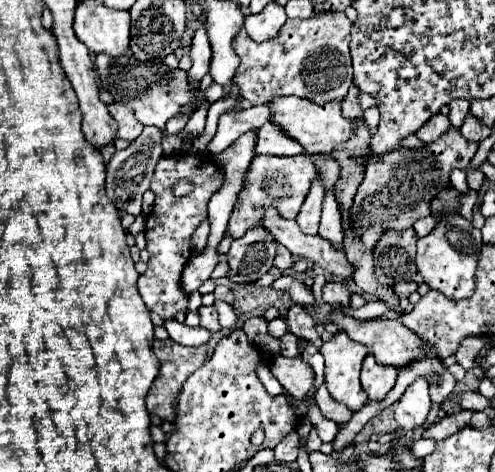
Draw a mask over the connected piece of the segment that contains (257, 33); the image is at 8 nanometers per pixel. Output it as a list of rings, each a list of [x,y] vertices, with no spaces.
[[[272,2],[260,14],[246,16],[244,28],[252,40],[266,42],[266,40],[272,40],[280,32],[284,22],[286,22],[284,8],[278,6],[276,2]]]

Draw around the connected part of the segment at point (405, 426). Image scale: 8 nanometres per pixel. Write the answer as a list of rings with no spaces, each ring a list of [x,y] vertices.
[[[418,378],[406,388],[404,396],[396,402],[394,418],[402,430],[414,430],[426,422],[428,412],[430,412],[428,382],[424,378]]]

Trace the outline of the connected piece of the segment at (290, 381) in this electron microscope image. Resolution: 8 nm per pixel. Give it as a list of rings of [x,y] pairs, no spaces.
[[[278,354],[272,358],[270,370],[278,378],[278,382],[288,392],[292,392],[292,396],[296,400],[304,400],[304,396],[308,394],[308,390],[314,382],[314,370],[310,368],[310,364],[304,362],[302,356],[286,358],[286,356]]]

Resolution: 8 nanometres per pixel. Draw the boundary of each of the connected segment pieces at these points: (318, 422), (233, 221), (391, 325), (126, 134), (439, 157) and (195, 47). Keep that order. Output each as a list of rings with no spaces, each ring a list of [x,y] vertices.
[[[315,395],[307,398],[304,401],[309,408],[307,417],[311,421],[312,425],[318,430],[318,434],[322,442],[331,442],[335,438],[337,424],[332,420],[326,419],[324,416],[322,416],[316,403]]]
[[[308,154],[292,156],[292,158],[278,158],[278,156],[254,156],[248,172],[248,186],[238,196],[238,202],[234,206],[234,212],[228,222],[228,234],[232,238],[244,236],[244,232],[262,222],[262,212],[266,206],[278,208],[278,212],[284,218],[296,218],[300,212],[300,206],[304,204],[304,198],[312,186],[312,180],[316,178],[314,164]]]
[[[330,306],[330,312],[324,316],[322,324],[328,324],[332,322],[338,330],[344,330],[352,340],[364,344],[370,354],[376,358],[378,364],[384,364],[384,366],[394,366],[394,368],[404,368],[416,360],[424,360],[424,358],[438,358],[434,346],[426,344],[422,336],[418,336],[416,332],[412,332],[410,328],[406,328],[404,324],[400,324],[398,320],[386,320],[386,318],[380,318],[380,320],[358,320],[354,316],[348,316],[344,314],[344,308],[342,306]]]
[[[118,102],[110,104],[110,106],[108,106],[108,110],[110,110],[112,118],[118,122],[118,132],[116,132],[116,138],[136,140],[136,138],[138,138],[138,134],[142,132],[142,128],[144,128],[144,126],[142,126],[142,124],[134,118],[132,110],[130,110],[128,106],[124,106],[124,104],[118,104]]]
[[[450,128],[440,140],[424,146],[422,150],[406,150],[398,148],[390,152],[382,162],[370,164],[364,176],[364,184],[360,184],[360,192],[356,192],[356,200],[352,202],[352,232],[360,238],[366,250],[374,250],[378,238],[386,230],[406,230],[416,220],[430,214],[430,200],[438,194],[438,190],[450,184],[452,168],[468,168],[468,162],[476,154],[478,144],[464,140],[464,136]]]
[[[198,28],[192,39],[192,50],[190,50],[190,58],[192,58],[192,68],[188,70],[188,76],[192,78],[190,82],[194,82],[194,86],[198,84],[198,78],[202,78],[204,74],[208,74],[210,68],[210,44],[208,44],[208,36],[204,32],[204,28]]]

